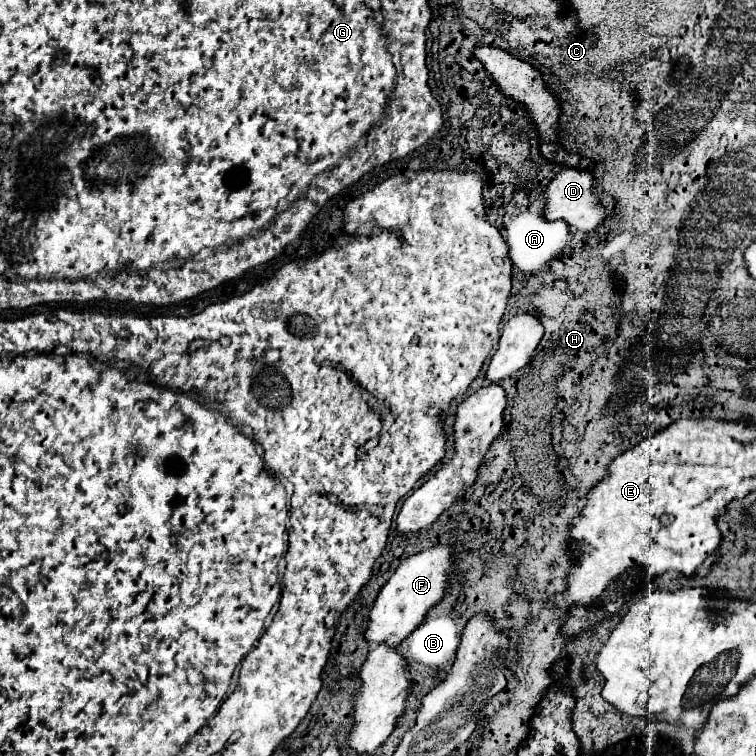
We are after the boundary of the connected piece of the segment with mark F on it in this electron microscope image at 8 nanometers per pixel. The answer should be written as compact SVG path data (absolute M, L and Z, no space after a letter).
M436 545L400 563L396 573L382 587L380 595L376 597L368 613L368 623L364 629L366 643L374 641L376 645L384 643L388 647L396 647L404 637L408 637L424 621L426 613L444 597L446 583L454 573L452 551L454 549L450 545Z

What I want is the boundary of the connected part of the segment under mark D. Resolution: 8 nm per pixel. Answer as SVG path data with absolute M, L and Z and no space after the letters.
M562 169L560 173L556 173L548 187L542 191L544 197L544 209L542 215L548 221L556 221L556 219L564 219L568 225L590 233L594 231L606 217L606 209L598 203L596 195L594 195L594 177L588 171L578 171L578 169Z

